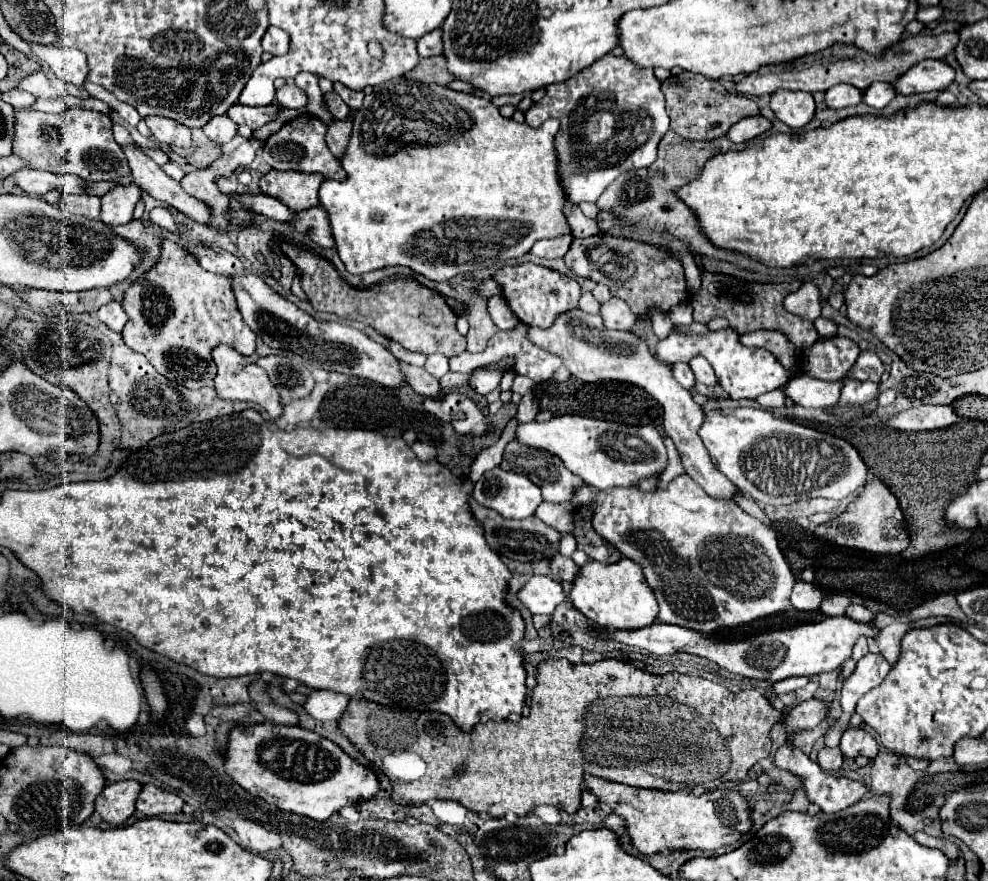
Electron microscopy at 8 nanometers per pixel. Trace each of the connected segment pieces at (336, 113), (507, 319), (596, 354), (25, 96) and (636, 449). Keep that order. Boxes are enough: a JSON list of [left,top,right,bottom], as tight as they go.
[[325,91,349,119],[489,295,519,331],[529,309,737,499],[1,89,35,109],[515,415,667,489]]

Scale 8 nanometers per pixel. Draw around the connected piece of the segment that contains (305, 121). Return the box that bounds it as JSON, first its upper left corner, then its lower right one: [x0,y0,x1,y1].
[263,115,347,179]

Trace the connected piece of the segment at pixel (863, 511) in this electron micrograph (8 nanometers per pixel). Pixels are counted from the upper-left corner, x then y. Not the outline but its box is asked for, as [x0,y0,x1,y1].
[815,477,909,555]

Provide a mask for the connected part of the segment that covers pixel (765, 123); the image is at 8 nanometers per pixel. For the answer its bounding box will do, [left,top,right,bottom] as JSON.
[727,115,771,143]

